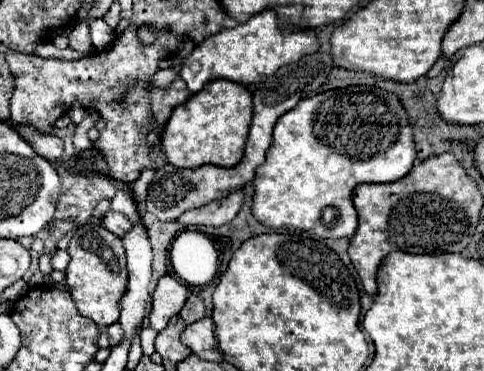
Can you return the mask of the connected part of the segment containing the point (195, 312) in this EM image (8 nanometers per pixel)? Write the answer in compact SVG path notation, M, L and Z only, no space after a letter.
M189 294L183 310L179 312L179 316L183 318L185 324L193 324L197 320L201 320L205 316L205 306L203 306L203 300L197 296L197 294Z

